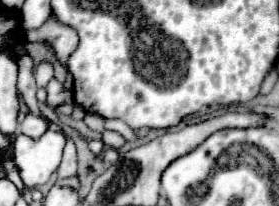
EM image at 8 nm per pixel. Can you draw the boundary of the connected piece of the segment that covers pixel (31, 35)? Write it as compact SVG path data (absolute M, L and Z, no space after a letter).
M47 19L43 23L43 27L39 29L22 31L22 41L25 43L33 43L33 41L45 41L47 45L51 45L57 53L57 59L61 63L67 63L69 55L77 49L79 45L79 37L77 37L77 31L69 25L63 25L59 23L57 19Z

